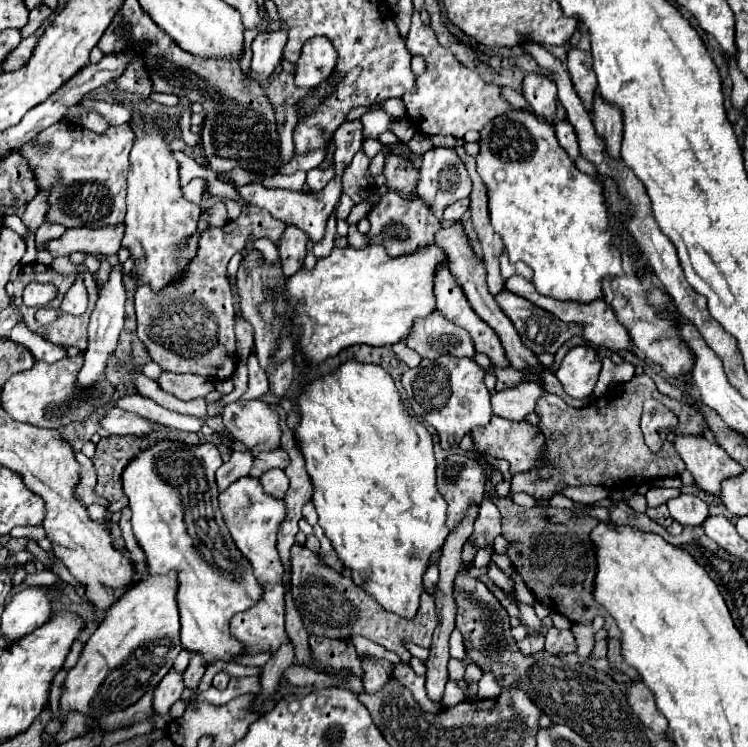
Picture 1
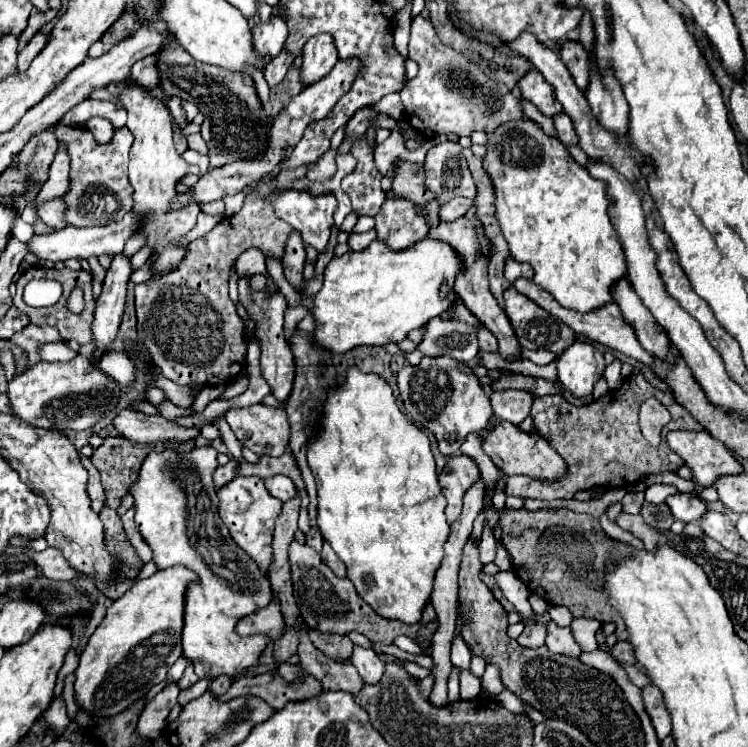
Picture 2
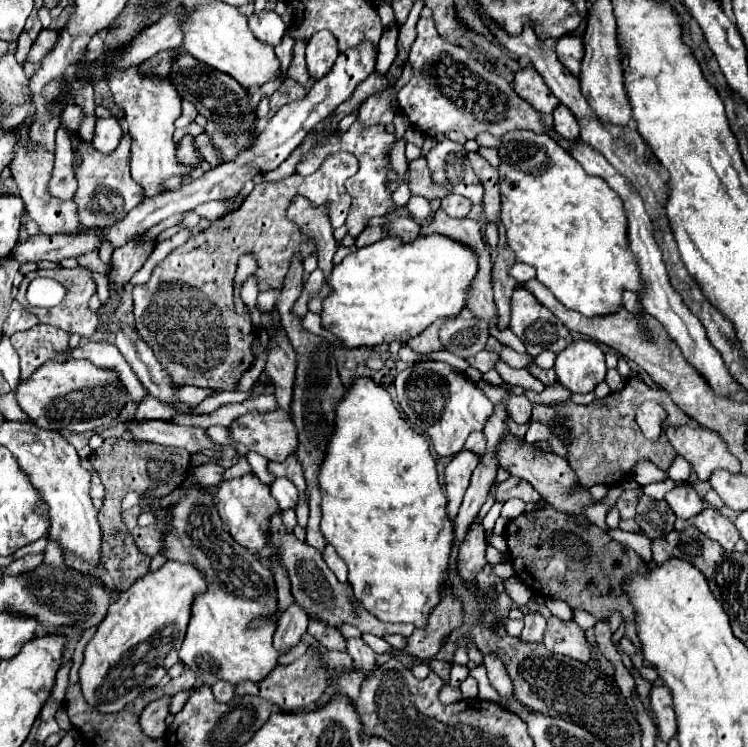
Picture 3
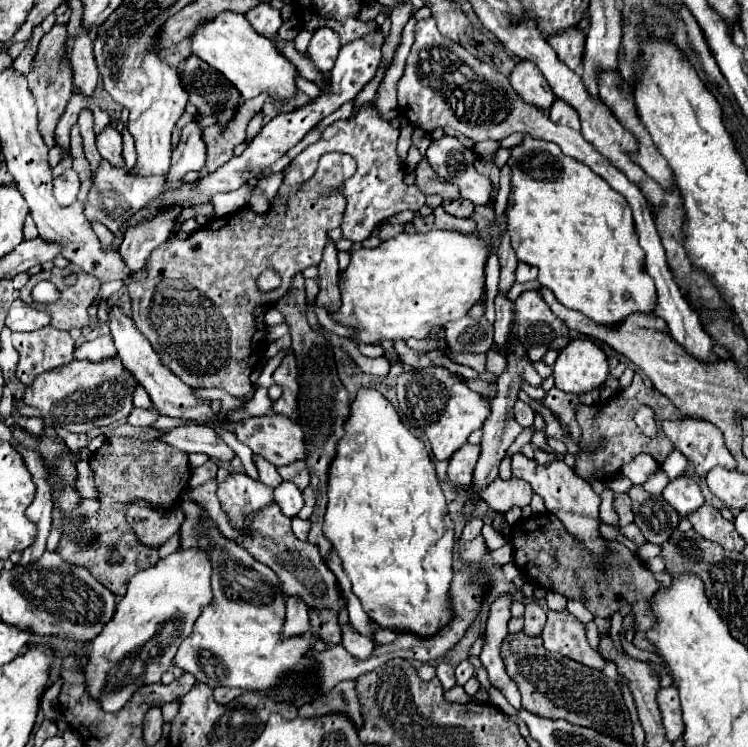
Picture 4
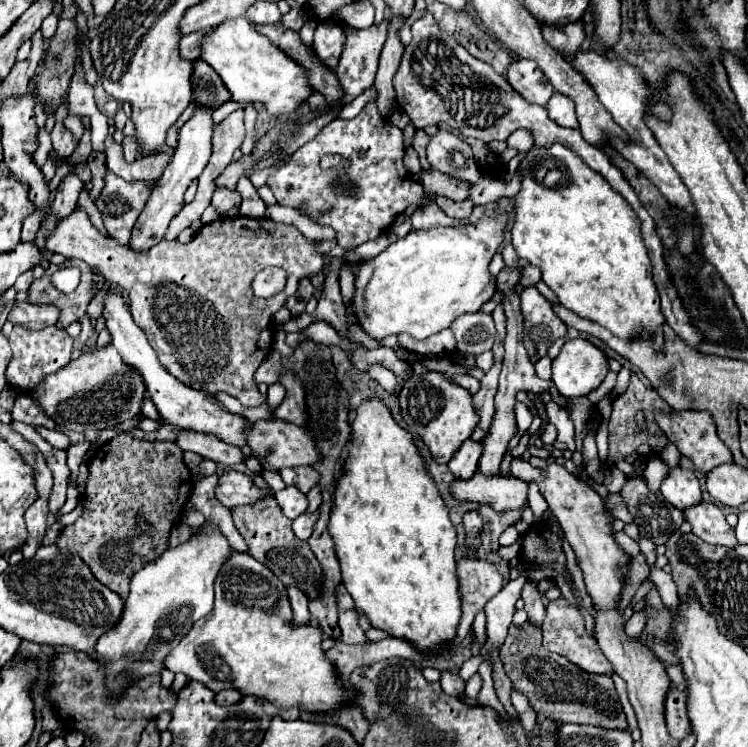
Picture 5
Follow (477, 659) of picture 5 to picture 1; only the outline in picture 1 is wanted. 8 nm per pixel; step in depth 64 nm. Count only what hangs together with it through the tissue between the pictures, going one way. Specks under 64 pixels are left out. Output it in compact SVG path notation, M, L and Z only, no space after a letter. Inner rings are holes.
M449 680L446 684L443 698L441 701L442 706L448 708L465 700L463 692L458 688L457 682Z

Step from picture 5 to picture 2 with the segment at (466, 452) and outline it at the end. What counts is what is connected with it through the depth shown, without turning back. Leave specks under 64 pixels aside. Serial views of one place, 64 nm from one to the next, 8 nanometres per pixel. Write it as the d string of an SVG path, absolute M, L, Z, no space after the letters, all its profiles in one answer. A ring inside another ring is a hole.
M460 454L446 462L442 472L438 474L438 482L440 482L442 494L448 500L448 506L446 506L448 524L458 520L462 512L462 498L468 492L468 488L478 480L480 480L480 470L470 456Z

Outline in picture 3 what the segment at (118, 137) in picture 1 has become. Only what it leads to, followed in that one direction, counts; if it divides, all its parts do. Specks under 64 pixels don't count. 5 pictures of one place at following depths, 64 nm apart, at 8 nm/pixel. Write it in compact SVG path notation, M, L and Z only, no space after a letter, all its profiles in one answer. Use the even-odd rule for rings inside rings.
M68 132L72 140L74 152L80 156L80 164L74 166L74 174L78 180L78 190L74 194L74 204L78 210L78 220L84 228L100 228L112 226L116 220L122 220L134 206L140 204L140 188L130 178L128 170L128 152L130 152L130 134L122 134L120 144L110 154L98 152L92 142L86 142L76 132Z

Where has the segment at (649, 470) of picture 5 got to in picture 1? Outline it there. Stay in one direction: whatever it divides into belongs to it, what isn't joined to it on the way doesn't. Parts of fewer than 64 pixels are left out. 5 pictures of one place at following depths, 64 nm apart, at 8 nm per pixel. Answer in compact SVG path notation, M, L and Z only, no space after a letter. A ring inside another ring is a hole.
M658 486L658 488L650 488L646 492L646 500L648 500L648 506L654 508L654 506L660 506L660 504L666 504L668 500L680 496L680 490L678 488L664 488L664 486Z

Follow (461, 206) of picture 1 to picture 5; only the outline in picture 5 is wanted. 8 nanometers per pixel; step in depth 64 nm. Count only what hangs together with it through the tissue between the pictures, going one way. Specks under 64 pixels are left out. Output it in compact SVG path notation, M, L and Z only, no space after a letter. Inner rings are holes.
M425 193L422 202L422 205L427 199L435 199L438 202L438 206L448 214L448 216L452 216L452 218L460 218L460 220L464 220L464 218L468 218L470 214L472 214L472 208L474 208L474 204L470 202L470 200L464 200L464 202L454 202L454 200L450 200L450 198L442 198L442 196L438 196L434 193Z

